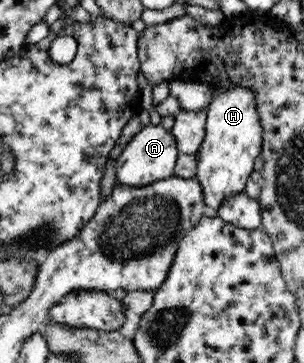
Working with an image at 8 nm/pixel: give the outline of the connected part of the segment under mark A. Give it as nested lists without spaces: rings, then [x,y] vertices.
[[[162,125],[144,126],[140,133],[132,137],[132,140],[115,161],[116,180],[121,186],[140,187],[155,183],[160,179],[173,177],[179,153],[177,141],[170,130]]]

